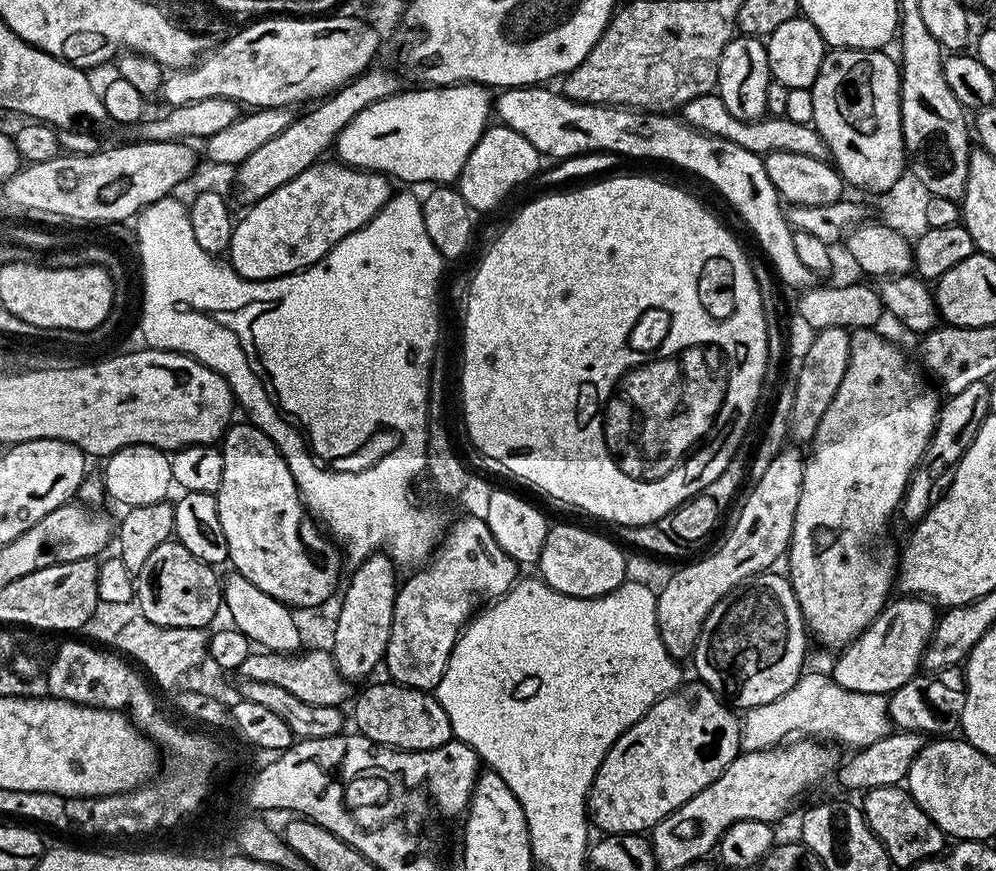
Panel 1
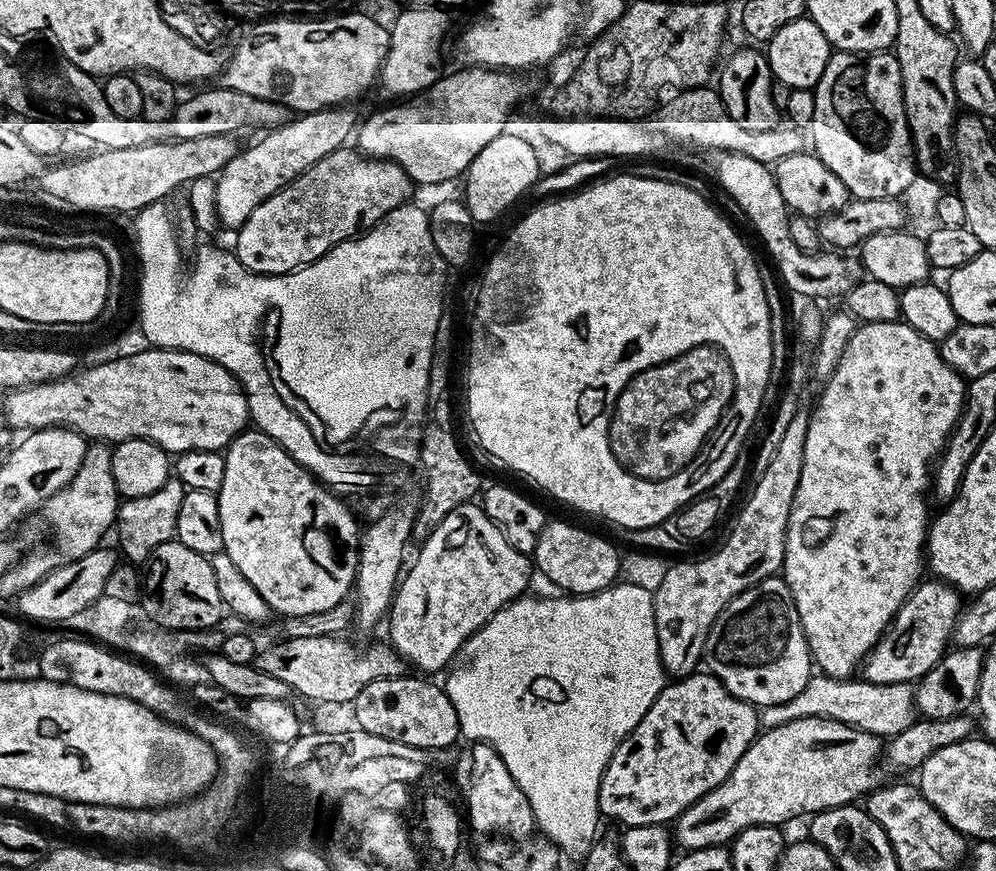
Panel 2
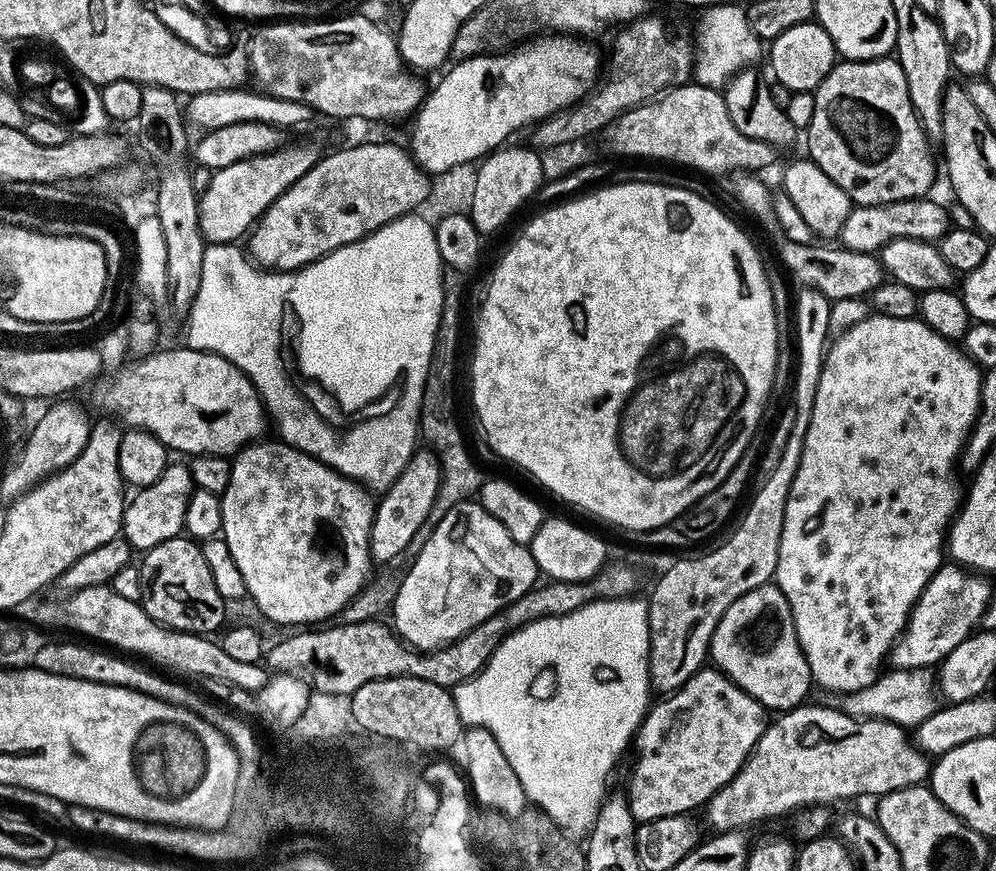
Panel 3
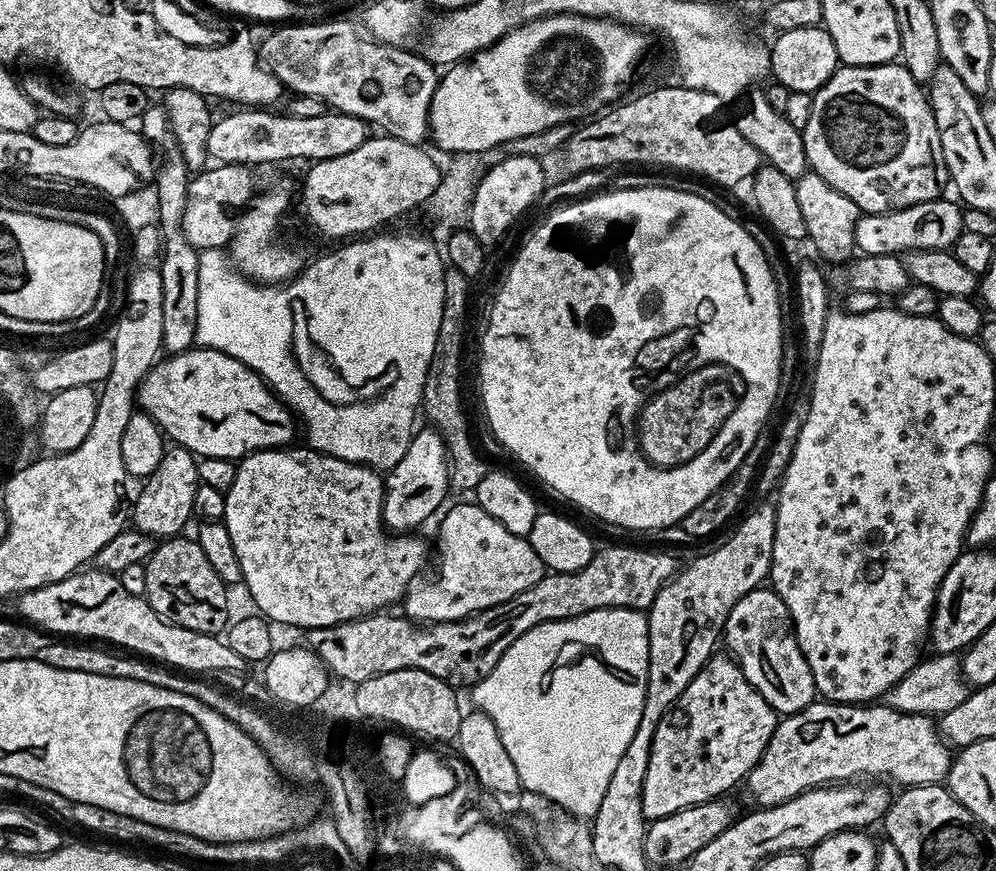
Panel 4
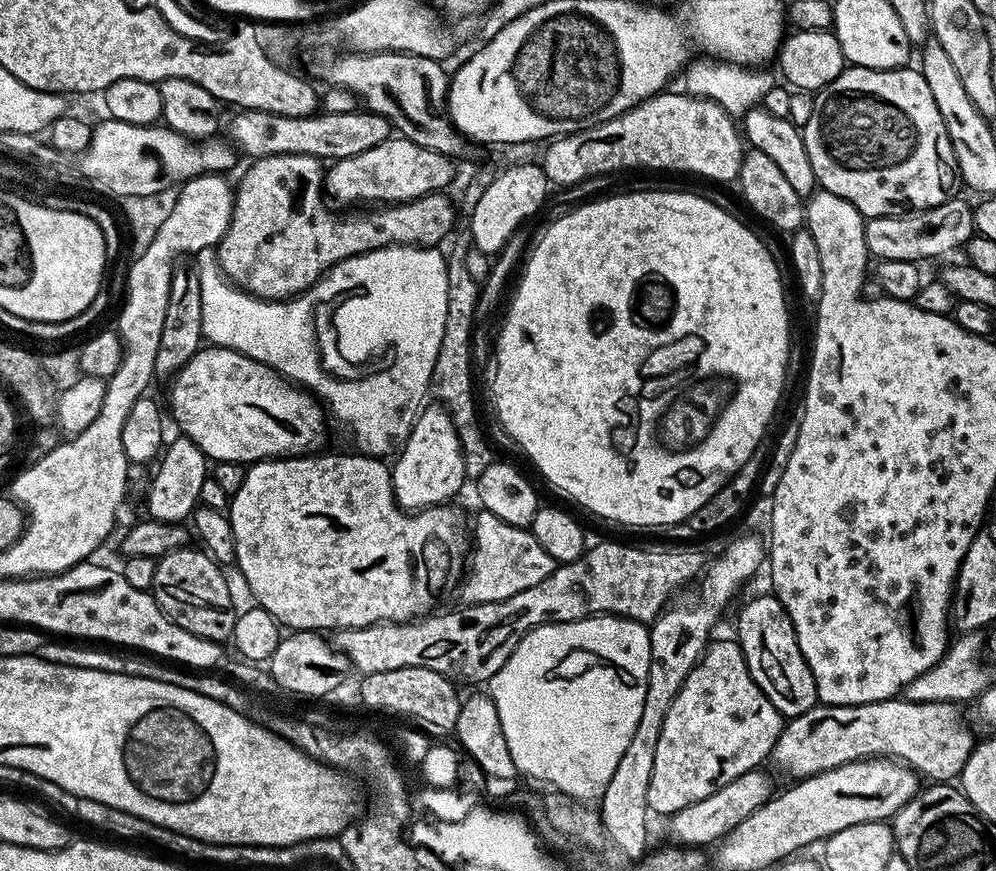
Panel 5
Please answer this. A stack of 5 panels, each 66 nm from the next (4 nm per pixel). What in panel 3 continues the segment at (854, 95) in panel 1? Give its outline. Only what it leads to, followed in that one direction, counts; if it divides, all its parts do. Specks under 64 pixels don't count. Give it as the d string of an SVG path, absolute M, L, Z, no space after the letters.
M899 60L838 62L814 95L814 118L806 129L807 155L846 190L853 205L889 204L927 195L938 167L932 157L933 145L910 102Z

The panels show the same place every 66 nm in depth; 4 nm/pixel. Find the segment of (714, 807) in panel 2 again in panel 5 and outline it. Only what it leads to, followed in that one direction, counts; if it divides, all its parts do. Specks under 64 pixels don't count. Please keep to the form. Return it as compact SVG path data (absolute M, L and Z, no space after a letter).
M907 698L870 702L869 704L820 704L806 710L801 716L793 716L780 731L780 737L772 747L771 763L776 763L791 778L816 776L826 770L834 770L855 760L887 758L899 760L913 772L932 782L952 782L966 766L974 747L972 732L960 717L961 709L950 702L914 702Z

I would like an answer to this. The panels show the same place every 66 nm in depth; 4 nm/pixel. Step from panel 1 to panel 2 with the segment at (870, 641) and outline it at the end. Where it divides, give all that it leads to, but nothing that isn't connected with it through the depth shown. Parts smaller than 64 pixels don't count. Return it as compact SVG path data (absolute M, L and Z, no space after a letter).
M935 578L916 585L884 635L872 647L862 665L863 679L874 684L912 684L924 675L949 651L952 630L962 611L962 596L951 584Z

